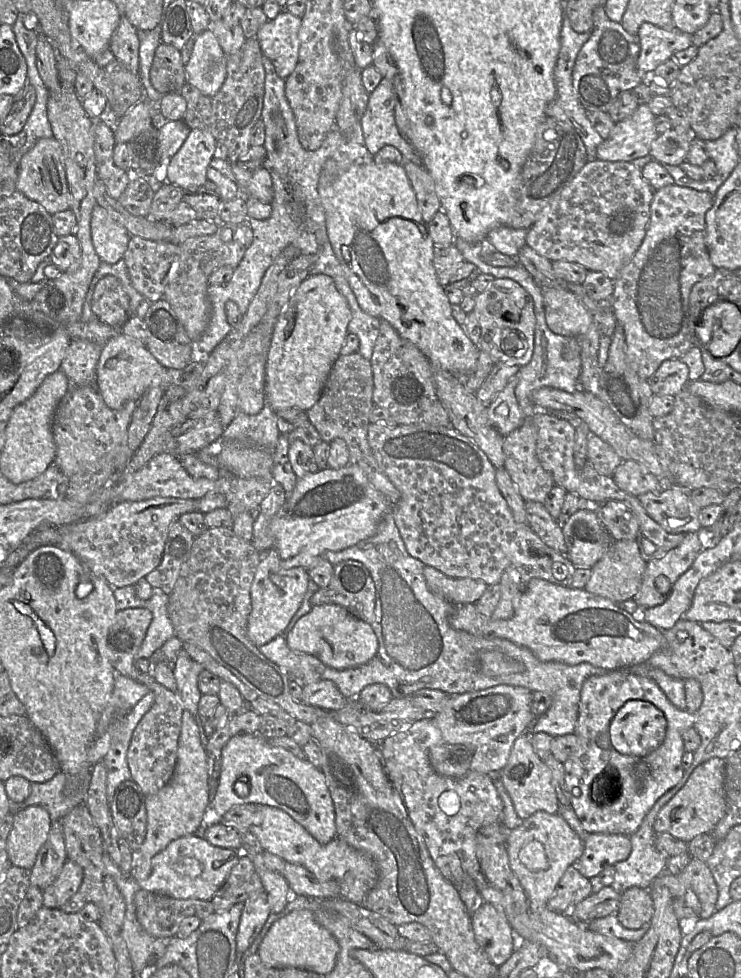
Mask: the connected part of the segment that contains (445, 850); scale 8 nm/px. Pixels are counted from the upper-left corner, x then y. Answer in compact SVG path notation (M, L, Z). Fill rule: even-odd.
M428 714L385 738L378 750L384 771L401 794L408 818L423 839L434 866L454 886L470 878L480 892L488 882L476 856L476 834L482 826L501 822L503 801L487 774L472 772L458 779L439 775L429 760L429 749L439 737L435 719Z

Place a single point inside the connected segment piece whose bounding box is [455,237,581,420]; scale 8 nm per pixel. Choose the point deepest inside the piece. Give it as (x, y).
(547, 368)

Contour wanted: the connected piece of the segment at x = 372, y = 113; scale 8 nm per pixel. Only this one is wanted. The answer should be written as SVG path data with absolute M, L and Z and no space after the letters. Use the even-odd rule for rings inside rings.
M382 77L376 89L369 94L368 105L361 125L365 145L374 156L385 145L397 148L403 162L423 166L423 161L413 146L400 134L395 121L396 95L392 80Z

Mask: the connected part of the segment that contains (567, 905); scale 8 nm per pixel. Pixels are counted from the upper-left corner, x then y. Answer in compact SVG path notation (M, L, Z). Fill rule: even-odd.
M575 866L567 868L550 897L547 908L567 914L571 908L592 894L590 880L584 877Z

